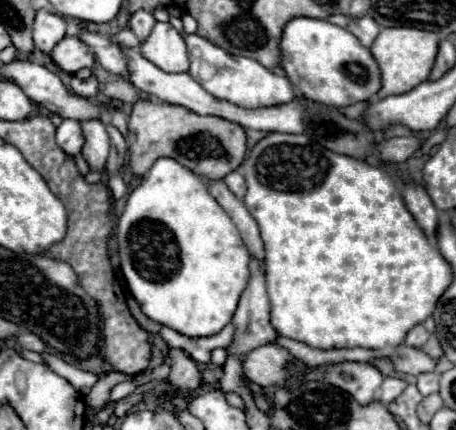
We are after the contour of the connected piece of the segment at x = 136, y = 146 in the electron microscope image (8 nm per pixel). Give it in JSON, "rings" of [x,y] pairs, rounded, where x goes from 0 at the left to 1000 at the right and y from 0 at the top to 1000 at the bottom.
{"rings":[[[303,233],[289,251],[281,302],[285,391],[294,409],[316,409],[346,367],[368,363],[439,409],[487,419],[500,400],[518,395],[539,363],[539,307],[526,288],[478,270],[439,270],[412,251],[360,237]]]}

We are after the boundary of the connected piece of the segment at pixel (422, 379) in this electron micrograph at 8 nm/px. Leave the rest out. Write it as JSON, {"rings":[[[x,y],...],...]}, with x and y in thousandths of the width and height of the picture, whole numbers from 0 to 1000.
{"rings":[[[934,865],[934,870],[921,870],[917,874],[917,907],[925,921],[939,921],[943,912],[961,912],[961,865]]]}

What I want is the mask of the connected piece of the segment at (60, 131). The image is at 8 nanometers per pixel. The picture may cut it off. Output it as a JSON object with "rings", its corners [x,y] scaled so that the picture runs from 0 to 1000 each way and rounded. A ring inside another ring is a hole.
{"rings":[[[136,279],[136,288],[123,298],[123,335],[154,363],[175,358],[184,335],[175,288],[167,279]]]}

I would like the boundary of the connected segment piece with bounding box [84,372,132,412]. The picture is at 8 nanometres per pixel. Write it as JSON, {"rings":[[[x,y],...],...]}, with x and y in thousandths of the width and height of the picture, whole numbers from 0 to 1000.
{"rings":[[[243,865],[237,872],[221,877],[202,900],[200,909],[184,921],[189,944],[204,951],[208,958],[217,958],[239,933],[243,905],[254,893],[285,881],[289,881],[289,874],[263,865]]]}

